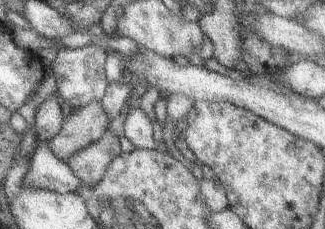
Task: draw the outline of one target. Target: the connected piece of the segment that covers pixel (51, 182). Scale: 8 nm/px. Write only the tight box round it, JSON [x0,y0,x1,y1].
[22,141,84,193]

